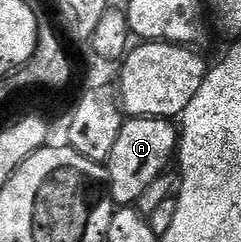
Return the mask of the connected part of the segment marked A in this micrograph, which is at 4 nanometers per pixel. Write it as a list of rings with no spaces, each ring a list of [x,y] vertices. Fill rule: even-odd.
[[[138,116],[125,119],[122,130],[118,134],[118,140],[114,145],[114,150],[106,161],[106,171],[108,182],[112,189],[112,198],[117,205],[132,206],[136,199],[143,197],[148,187],[159,178],[164,172],[164,167],[168,163],[173,163],[178,152],[178,128],[171,119],[158,116]]]

